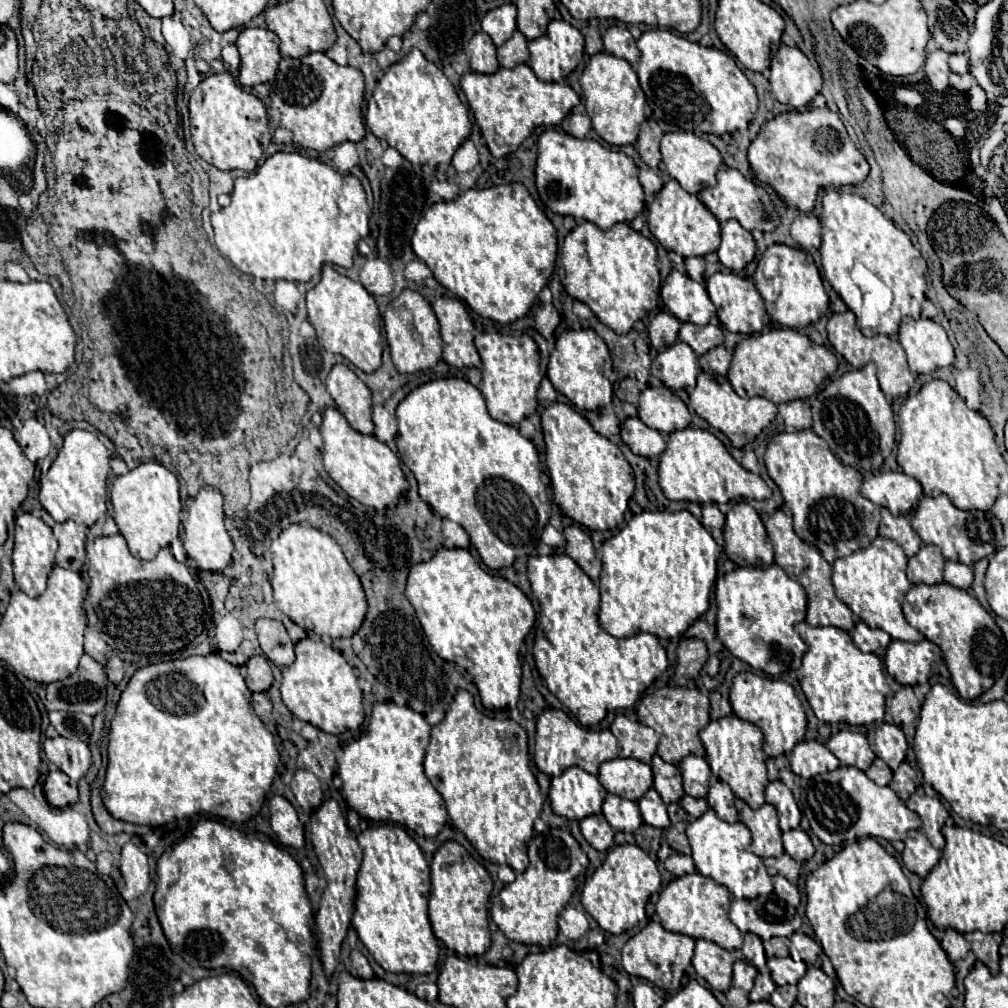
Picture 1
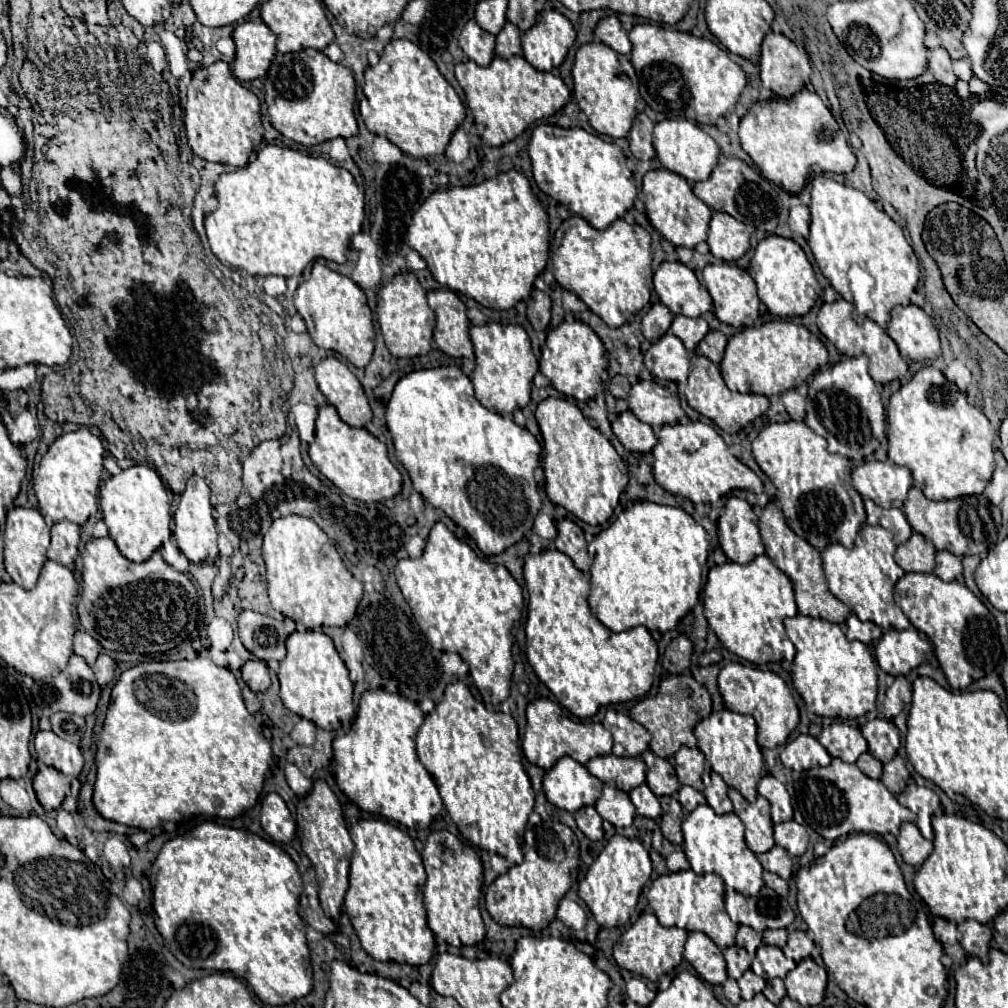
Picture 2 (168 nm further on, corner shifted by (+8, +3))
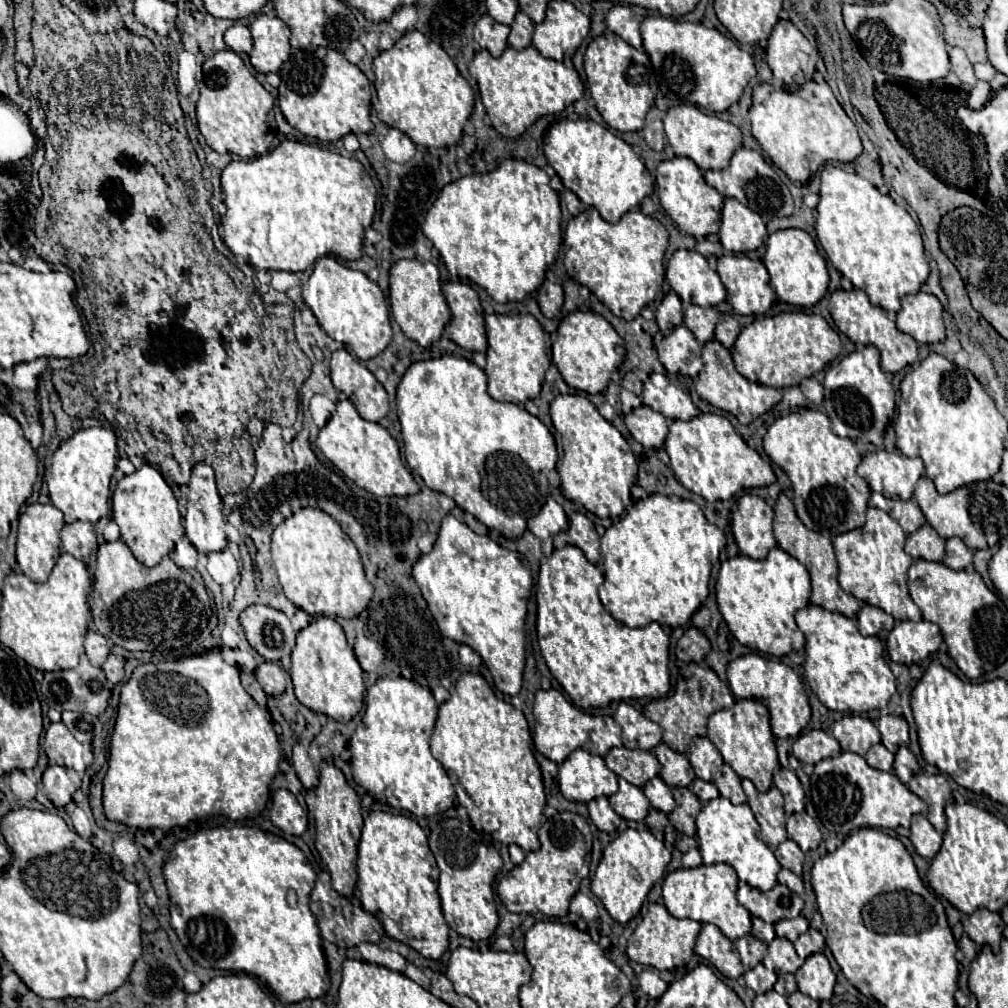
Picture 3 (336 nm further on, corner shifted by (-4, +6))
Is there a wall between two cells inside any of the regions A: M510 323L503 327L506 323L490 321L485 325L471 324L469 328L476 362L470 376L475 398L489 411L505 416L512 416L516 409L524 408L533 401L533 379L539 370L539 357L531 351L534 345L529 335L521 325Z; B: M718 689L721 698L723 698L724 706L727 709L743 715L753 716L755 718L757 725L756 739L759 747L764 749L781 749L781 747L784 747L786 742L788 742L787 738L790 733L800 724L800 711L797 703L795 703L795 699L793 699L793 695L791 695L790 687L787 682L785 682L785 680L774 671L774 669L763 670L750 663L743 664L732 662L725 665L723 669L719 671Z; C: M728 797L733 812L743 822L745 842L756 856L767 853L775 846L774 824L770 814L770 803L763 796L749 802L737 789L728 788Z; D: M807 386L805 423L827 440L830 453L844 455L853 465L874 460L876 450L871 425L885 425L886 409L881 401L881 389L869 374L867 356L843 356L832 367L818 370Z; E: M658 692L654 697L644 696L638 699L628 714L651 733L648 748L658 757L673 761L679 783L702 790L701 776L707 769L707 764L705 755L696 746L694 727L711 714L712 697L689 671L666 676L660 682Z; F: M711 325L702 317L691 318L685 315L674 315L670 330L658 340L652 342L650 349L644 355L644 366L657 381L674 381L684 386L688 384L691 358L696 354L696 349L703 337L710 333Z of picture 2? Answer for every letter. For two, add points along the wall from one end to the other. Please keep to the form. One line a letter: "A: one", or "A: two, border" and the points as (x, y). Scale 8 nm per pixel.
A: one
B: one
C: one
D: one
E: two, border (696, 746), (684, 745), (673, 756), (673, 760)
F: two, border (669, 330), (680, 340), (691, 356)

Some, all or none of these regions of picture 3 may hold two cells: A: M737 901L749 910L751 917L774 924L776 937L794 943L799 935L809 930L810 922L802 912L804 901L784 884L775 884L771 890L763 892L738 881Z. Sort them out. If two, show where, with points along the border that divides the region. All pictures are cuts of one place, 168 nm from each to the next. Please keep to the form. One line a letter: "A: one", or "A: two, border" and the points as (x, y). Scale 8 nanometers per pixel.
A: two, border (802, 914), (790, 919), (779, 920), (774, 924)

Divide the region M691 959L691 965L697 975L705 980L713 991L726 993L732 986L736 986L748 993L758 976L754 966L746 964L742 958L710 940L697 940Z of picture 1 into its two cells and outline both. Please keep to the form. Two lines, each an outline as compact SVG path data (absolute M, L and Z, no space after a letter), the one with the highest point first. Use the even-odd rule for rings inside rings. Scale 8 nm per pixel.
M697 940L692 966L711 990L727 992L732 987L733 965L737 956L710 940Z
M737 957L733 965L732 986L741 988L744 992L751 992L755 978L758 976L754 966L746 964L742 958Z

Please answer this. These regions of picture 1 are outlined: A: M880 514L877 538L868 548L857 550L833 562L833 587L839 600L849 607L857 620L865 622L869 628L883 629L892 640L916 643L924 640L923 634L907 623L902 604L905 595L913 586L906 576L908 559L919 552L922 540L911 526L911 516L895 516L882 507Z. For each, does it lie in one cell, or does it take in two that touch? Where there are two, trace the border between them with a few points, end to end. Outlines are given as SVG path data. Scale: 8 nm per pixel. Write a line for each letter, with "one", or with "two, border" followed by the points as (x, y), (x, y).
A: two, border (878, 535), (892, 539), (900, 547), (907, 559)

